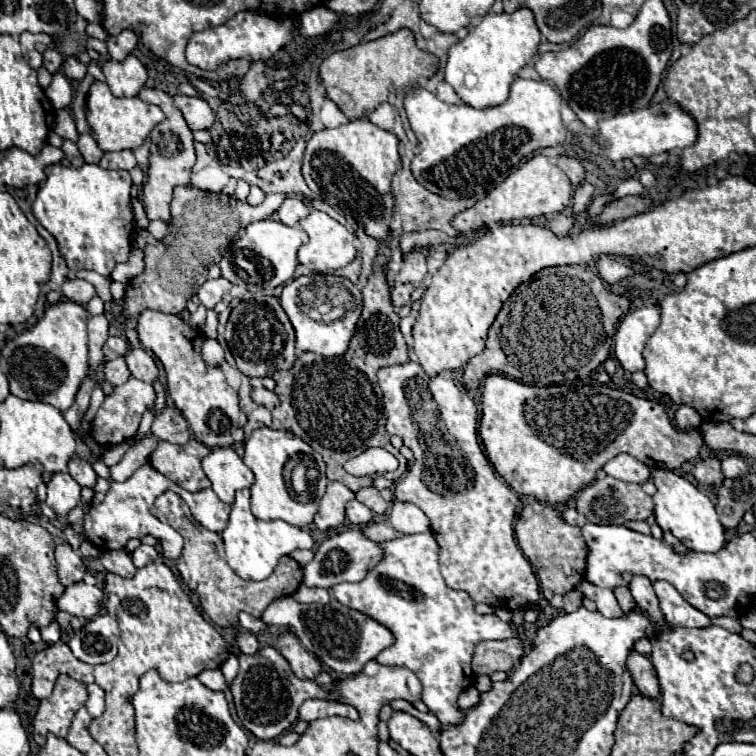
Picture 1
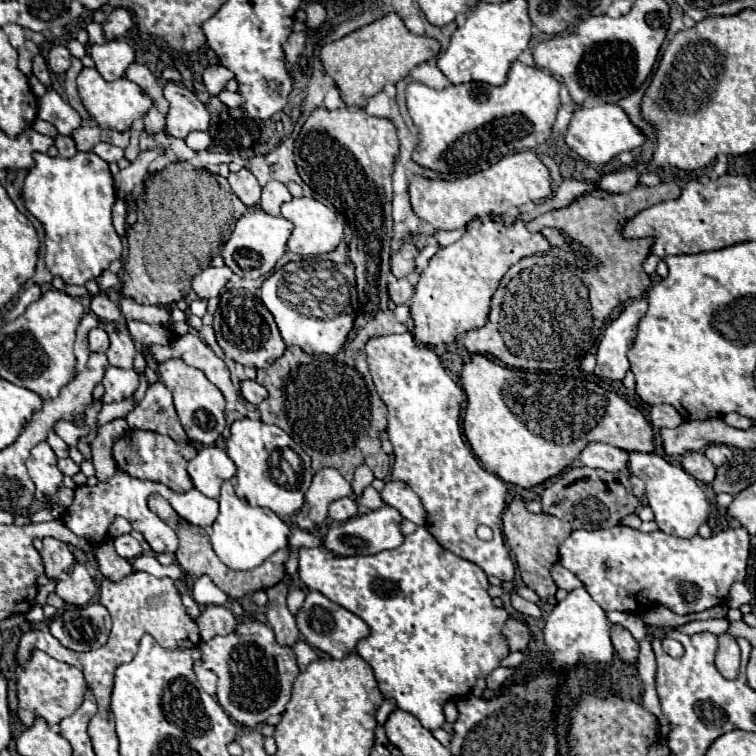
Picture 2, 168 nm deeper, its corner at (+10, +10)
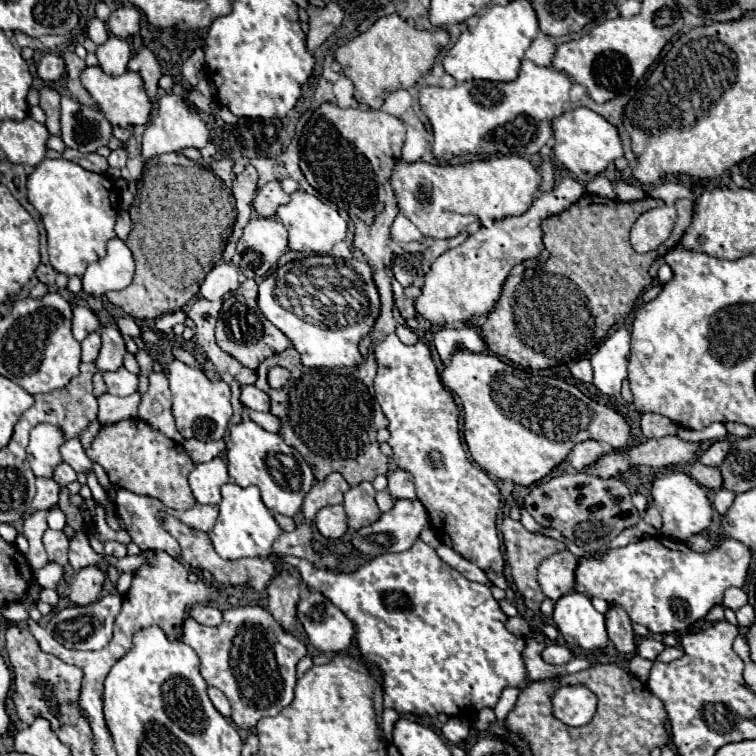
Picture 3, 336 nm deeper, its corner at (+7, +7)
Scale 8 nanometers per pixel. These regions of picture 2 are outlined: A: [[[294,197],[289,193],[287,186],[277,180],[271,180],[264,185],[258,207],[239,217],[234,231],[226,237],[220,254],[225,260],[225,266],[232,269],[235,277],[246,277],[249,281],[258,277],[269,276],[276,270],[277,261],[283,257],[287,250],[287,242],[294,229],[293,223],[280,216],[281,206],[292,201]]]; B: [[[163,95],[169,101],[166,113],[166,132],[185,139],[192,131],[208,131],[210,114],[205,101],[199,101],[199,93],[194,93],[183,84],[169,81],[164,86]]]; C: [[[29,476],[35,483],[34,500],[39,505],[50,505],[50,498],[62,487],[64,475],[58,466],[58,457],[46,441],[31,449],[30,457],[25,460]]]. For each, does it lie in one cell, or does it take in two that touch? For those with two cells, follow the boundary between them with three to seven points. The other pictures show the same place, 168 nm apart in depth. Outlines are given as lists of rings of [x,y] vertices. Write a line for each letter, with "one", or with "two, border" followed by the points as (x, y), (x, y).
A: two, border (258, 207), (274, 216), (279, 216)
B: one
C: one

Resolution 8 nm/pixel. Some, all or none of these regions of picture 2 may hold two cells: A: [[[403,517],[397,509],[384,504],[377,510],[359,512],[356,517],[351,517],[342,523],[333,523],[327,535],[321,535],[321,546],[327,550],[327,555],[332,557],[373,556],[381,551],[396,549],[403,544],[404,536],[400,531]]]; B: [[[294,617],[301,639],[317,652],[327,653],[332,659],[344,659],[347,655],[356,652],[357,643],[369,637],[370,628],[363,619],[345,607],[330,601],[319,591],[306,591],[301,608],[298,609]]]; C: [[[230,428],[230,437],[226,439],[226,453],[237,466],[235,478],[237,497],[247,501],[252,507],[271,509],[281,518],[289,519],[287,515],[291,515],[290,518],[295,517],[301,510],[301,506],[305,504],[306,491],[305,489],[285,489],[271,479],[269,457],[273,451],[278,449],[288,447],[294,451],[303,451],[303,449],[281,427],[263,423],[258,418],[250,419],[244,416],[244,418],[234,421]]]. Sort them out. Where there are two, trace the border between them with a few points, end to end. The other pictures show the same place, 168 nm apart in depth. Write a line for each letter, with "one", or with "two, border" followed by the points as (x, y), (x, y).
A: one
B: one
C: one

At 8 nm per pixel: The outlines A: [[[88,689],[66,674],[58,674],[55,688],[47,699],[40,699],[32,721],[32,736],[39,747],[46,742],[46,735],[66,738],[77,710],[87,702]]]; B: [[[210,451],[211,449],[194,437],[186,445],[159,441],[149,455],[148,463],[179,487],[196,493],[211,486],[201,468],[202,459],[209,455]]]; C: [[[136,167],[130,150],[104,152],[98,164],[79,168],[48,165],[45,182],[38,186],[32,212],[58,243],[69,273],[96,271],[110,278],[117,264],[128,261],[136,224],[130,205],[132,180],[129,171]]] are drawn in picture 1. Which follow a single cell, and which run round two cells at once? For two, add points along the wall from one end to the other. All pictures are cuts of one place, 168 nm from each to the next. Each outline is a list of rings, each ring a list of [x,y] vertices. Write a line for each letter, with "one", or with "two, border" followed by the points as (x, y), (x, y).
A: one
B: one
C: two, border (98, 163), (103, 168), (123, 169), (128, 172)

